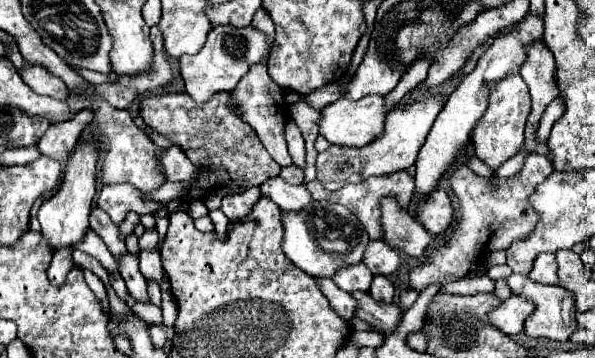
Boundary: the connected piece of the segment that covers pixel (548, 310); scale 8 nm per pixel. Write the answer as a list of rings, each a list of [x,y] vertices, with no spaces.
[[[512,274],[506,278],[506,284],[510,286],[512,294],[528,298],[534,304],[534,312],[524,322],[524,332],[530,338],[550,338],[550,340],[568,340],[570,334],[576,330],[576,308],[574,308],[574,294],[564,290],[562,286],[548,286],[532,282],[528,276]]]

